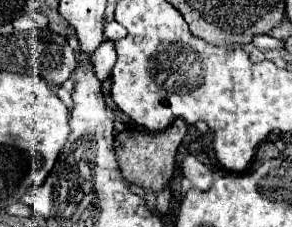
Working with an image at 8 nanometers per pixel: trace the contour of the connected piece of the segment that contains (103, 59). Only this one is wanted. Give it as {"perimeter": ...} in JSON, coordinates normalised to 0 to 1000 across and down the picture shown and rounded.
{"perimeter":[[[353,181],[312,242],[318,295],[325,295],[325,330],[353,357],[380,330],[380,295],[394,286],[401,260],[401,225],[394,225],[394,181]]]}

